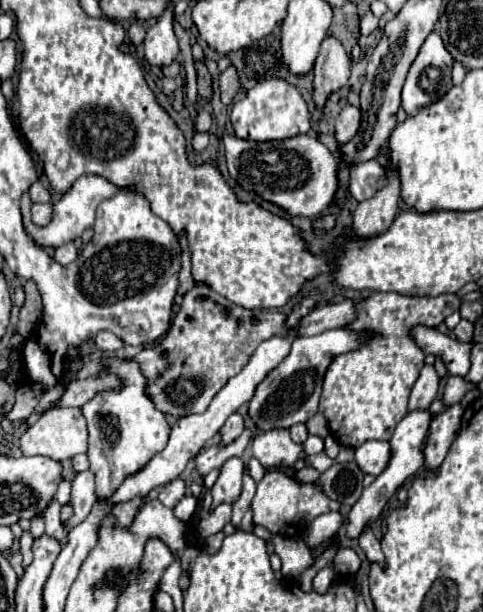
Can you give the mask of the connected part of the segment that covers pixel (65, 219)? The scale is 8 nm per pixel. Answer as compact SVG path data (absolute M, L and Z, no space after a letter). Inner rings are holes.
M83 175L75 181L75 185L63 193L63 197L53 205L53 219L47 227L39 227L39 229L33 229L33 223L31 223L30 208L32 201L29 197L29 191L25 191L21 197L20 209L23 213L23 223L25 223L25 229L29 231L29 235L41 245L41 247L59 247L67 241L73 241L75 237L81 237L81 233L87 229L87 227L93 227L93 221L95 221L95 209L101 201L113 197L115 193L119 193L121 189L117 185L111 185L111 181L107 181L105 177L99 177L99 175Z

